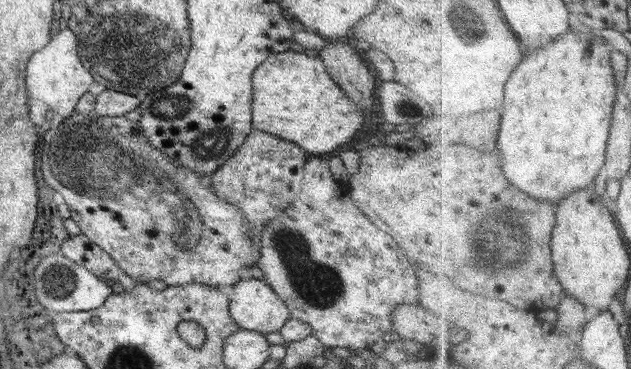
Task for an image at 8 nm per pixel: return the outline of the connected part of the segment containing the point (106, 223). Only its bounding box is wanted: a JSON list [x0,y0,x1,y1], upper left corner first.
[40,112,256,288]

